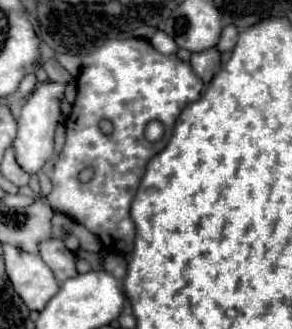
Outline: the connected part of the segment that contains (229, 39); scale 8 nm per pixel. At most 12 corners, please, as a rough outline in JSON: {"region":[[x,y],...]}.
{"region":[[223,27],[215,45],[219,53],[231,51],[239,29]]}

